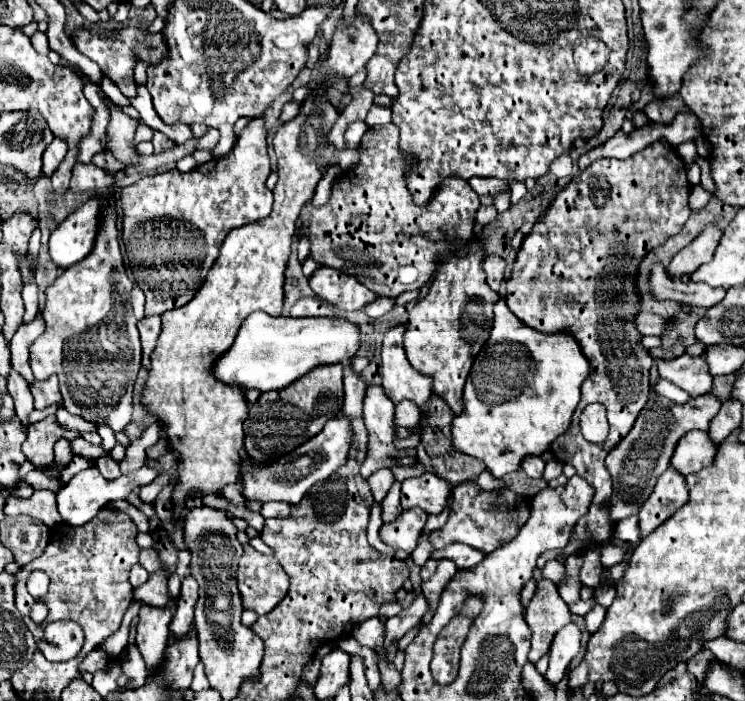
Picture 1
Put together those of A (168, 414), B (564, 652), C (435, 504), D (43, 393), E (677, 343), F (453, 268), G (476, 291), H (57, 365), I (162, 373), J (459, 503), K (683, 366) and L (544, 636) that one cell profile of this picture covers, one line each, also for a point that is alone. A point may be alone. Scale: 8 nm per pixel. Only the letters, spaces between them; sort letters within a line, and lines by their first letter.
A I
B
C
D
E
F G
H
J
K
L

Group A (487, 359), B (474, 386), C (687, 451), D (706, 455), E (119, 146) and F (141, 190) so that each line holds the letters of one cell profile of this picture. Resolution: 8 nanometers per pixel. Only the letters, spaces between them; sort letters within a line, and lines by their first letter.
A B
C D
E
F

